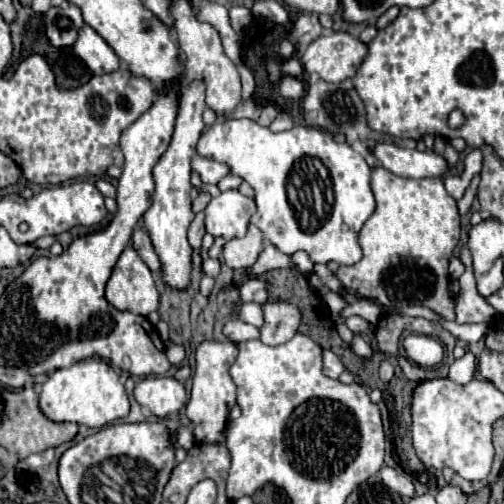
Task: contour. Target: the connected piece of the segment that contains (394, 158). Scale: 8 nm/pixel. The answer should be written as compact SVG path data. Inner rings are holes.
M376 143L372 147L372 155L380 161L382 167L400 177L440 177L448 169L442 155L432 151L422 153L418 149L404 149L394 143Z

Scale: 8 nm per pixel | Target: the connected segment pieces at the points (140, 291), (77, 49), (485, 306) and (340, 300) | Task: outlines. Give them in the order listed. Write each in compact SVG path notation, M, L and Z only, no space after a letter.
M126 247L114 265L106 285L106 299L120 311L148 315L158 309L158 287L148 265L140 259L134 247Z
M88 25L80 29L78 41L74 43L74 53L88 65L94 75L114 73L120 67L120 59L112 51L112 47Z
M462 247L458 257L466 265L466 273L460 277L460 295L458 295L456 321L458 323L492 323L498 317L498 311L484 297L480 297L478 291L474 289L470 251L466 247Z
M328 293L328 295L324 295L322 299L324 299L324 305L328 307L328 311L330 311L334 317L338 315L338 311L340 311L340 309L344 309L344 307L346 307L344 297L342 297L342 295L338 295L338 293Z

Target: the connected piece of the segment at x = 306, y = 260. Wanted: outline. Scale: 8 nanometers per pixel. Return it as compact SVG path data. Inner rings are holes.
M304 251L294 253L294 255L292 255L292 261L294 261L294 265L298 267L298 273L304 273L304 271L310 271L310 269L312 269L312 261L310 261L310 257L308 257Z

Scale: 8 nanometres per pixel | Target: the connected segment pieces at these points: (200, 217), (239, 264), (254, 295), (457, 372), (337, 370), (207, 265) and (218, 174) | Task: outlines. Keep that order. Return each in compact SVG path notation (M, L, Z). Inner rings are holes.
M196 213L192 225L190 225L190 231L188 231L188 241L194 249L200 249L200 243L202 243L202 237L204 237L206 229L204 229L204 213Z
M250 225L248 233L242 239L226 241L222 257L224 257L226 265L230 265L232 269L246 269L246 267L254 265L254 261L262 253L264 245L266 245L264 233L256 225Z
M252 279L252 281L246 281L242 287L240 287L240 299L242 303L248 303L248 301L256 301L256 303L264 303L268 299L268 281L264 279Z
M466 351L466 355L464 355L462 359L456 359L456 361L454 361L454 365L450 367L448 377L450 377L452 381L456 381L456 383L468 383L468 381L472 381L474 373L476 373L474 355L472 355L472 351Z
M324 351L324 373L332 379L338 379L342 371L344 371L344 365L338 359L338 355L334 355L332 351Z
M204 257L202 259L202 273L216 279L218 273L220 273L220 261L218 259L210 259L210 257Z
M194 157L192 159L192 169L200 173L204 183L218 183L224 175L230 173L230 167L226 163L218 163L208 157Z

